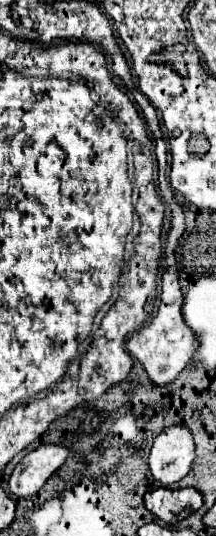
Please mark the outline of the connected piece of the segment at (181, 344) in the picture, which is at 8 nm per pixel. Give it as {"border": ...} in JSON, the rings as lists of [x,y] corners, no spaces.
{"border":[[[172,208],[172,228],[167,234],[166,246],[164,246],[164,270],[162,270],[162,304],[158,308],[158,314],[152,318],[150,324],[146,324],[144,328],[140,328],[138,332],[134,332],[128,342],[126,342],[126,350],[130,352],[130,356],[134,360],[138,360],[142,364],[142,368],[148,372],[150,380],[154,384],[168,384],[170,380],[174,380],[184,366],[188,364],[188,360],[192,358],[194,350],[196,350],[196,338],[194,332],[186,326],[180,306],[182,306],[182,292],[180,292],[180,284],[178,284],[178,272],[174,270],[174,238],[184,234],[184,218],[182,218],[182,210],[180,208]]]}

